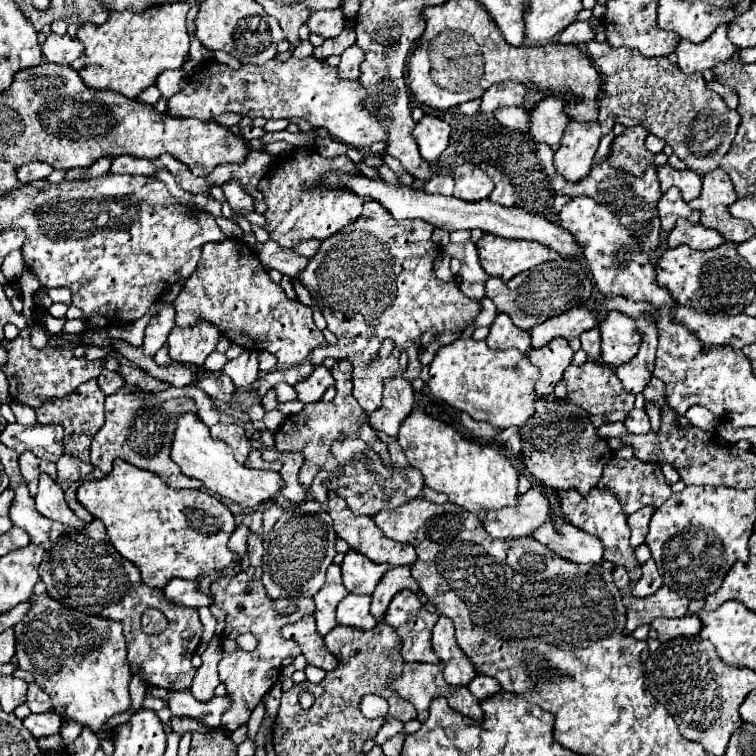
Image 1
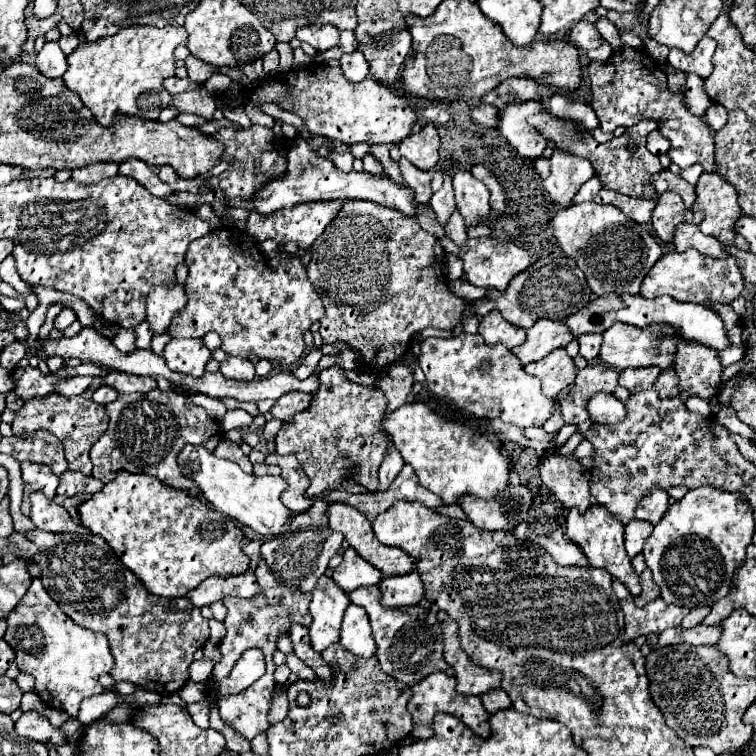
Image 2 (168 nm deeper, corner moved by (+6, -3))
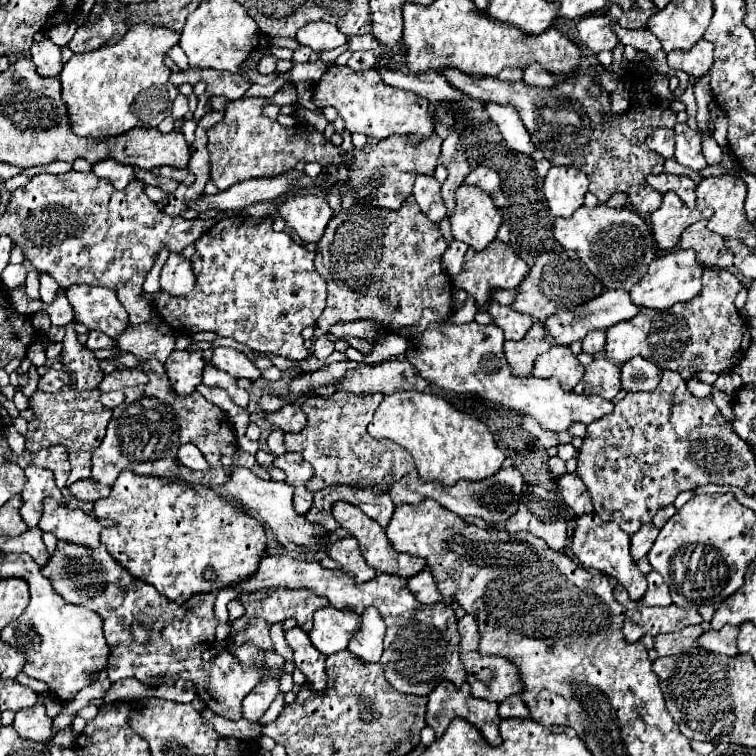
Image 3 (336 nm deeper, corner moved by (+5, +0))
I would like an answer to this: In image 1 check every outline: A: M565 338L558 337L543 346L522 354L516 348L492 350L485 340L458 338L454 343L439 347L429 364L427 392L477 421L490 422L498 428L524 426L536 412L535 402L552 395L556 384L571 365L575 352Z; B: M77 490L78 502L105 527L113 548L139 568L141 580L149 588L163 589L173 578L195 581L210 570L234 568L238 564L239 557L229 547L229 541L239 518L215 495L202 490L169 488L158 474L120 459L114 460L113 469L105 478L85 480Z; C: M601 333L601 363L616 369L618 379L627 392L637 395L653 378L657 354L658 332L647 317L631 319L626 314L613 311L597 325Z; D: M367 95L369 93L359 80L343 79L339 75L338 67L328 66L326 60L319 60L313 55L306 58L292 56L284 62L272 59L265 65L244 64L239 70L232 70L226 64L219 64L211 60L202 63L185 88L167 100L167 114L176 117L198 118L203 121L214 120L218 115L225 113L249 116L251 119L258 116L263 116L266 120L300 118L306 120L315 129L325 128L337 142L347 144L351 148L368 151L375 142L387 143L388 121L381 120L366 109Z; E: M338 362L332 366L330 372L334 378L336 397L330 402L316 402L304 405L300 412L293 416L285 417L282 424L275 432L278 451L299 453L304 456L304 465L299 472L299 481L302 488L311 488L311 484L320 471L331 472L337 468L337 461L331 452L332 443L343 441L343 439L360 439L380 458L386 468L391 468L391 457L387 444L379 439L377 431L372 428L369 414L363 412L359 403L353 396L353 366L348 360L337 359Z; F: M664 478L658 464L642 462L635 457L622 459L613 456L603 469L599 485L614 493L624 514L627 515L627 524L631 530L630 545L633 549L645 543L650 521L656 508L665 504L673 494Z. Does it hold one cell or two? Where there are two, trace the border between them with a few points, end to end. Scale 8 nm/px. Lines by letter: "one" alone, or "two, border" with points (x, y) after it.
A: two, border (527, 353), (527, 358), (538, 369), (539, 374), (534, 386), (541, 396)
B: one
C: two, border (635, 319), (634, 323), (642, 334), (639, 347), (635, 355), (617, 369)
D: one
E: one
F: two, border (655, 508), (650, 505), (640, 507), (627, 516)

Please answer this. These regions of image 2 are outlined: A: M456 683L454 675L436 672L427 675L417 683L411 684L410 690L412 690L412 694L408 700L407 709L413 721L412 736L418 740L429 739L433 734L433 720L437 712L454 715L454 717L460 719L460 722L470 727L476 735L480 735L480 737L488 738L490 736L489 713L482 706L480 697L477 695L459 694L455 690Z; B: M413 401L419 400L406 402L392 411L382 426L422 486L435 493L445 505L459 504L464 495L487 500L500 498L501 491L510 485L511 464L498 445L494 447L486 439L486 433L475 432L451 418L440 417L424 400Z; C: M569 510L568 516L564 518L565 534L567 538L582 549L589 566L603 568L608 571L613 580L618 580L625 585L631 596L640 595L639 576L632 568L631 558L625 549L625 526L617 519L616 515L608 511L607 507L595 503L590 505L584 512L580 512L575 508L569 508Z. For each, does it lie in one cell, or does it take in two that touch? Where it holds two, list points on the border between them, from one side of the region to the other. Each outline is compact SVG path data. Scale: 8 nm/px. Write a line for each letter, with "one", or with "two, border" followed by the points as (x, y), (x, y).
A: one
B: one
C: one

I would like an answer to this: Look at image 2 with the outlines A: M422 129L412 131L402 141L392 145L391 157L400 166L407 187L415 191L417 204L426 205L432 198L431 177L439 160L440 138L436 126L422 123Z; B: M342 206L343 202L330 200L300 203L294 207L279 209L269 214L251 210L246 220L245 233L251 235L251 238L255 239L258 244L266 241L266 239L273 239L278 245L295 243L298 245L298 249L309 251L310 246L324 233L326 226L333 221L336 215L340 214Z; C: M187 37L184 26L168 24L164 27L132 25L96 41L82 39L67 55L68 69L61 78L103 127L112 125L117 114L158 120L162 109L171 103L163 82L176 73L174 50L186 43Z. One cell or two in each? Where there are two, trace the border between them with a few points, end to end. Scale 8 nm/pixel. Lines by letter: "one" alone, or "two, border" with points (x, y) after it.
A: two, border (397, 161), (400, 157), (405, 157), (419, 168), (431, 171)
B: one
C: one

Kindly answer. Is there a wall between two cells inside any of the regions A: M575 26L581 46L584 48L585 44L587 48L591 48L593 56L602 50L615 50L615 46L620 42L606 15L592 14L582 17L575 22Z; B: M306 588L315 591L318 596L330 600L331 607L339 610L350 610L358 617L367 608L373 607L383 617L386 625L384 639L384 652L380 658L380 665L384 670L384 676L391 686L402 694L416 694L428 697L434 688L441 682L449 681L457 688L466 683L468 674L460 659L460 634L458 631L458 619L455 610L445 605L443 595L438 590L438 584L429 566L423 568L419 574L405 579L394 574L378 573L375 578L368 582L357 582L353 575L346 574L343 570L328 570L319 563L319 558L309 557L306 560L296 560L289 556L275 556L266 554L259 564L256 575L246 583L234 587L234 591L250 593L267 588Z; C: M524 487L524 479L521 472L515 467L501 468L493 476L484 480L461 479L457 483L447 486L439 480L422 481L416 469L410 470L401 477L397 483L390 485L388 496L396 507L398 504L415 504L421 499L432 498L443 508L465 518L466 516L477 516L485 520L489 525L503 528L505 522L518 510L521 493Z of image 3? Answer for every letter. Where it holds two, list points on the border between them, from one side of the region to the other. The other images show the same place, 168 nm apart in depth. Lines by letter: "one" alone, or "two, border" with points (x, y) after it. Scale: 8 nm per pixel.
A: one
B: two, border (408, 579), (408, 590), (417, 599), (425, 604), (441, 601)
C: one

